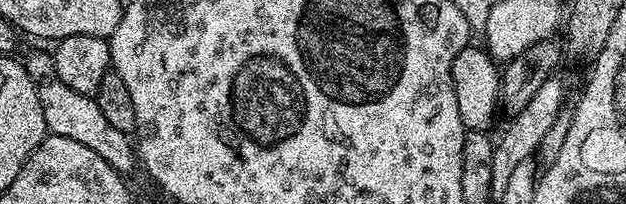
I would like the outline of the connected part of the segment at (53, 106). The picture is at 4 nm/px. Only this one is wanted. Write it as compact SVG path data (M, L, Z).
M50 52L31 53L25 57L25 64L43 108L48 134L73 139L84 147L89 147L89 151L97 151L97 155L101 155L101 159L105 159L105 163L109 163L109 167L113 167L121 175L127 175L137 165L137 149L132 138L108 123L105 115L101 115L101 107L97 107L94 96L78 93L61 83L55 70L54 56Z

